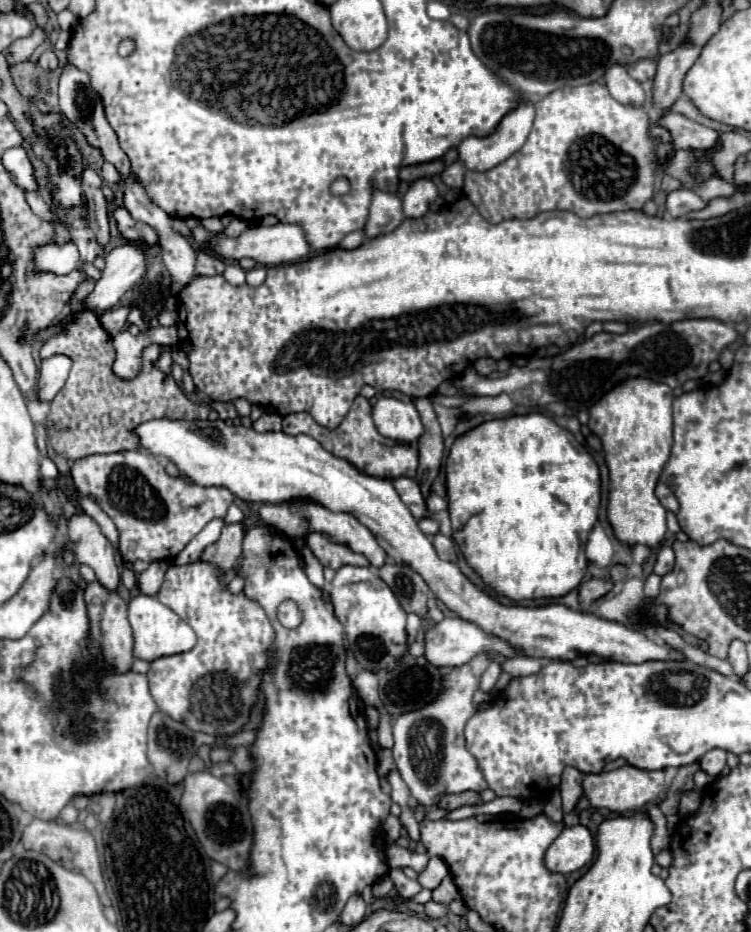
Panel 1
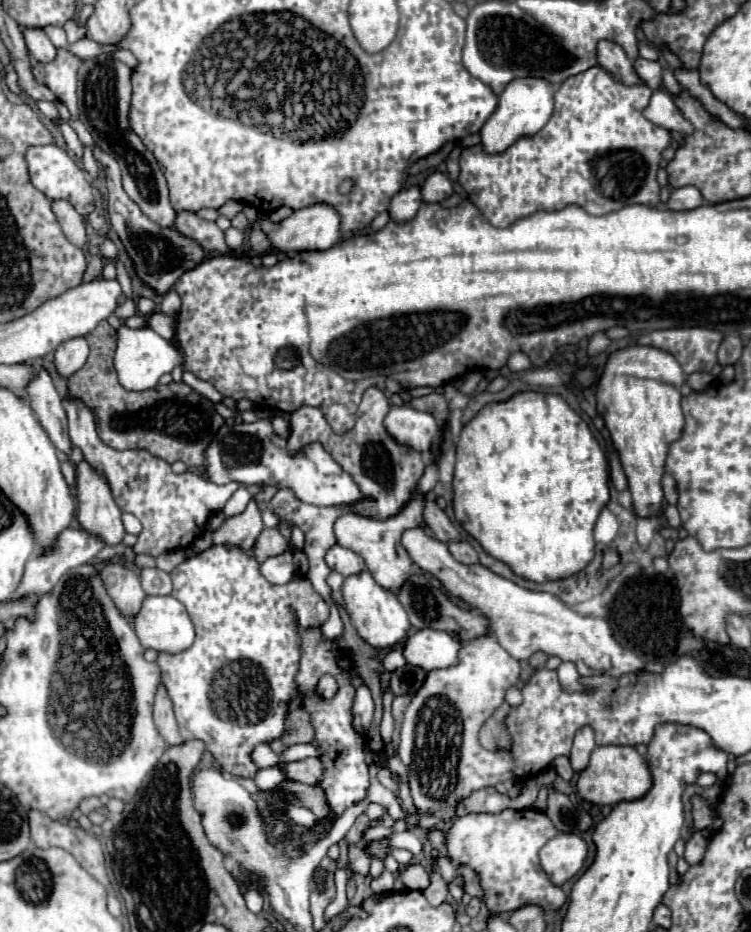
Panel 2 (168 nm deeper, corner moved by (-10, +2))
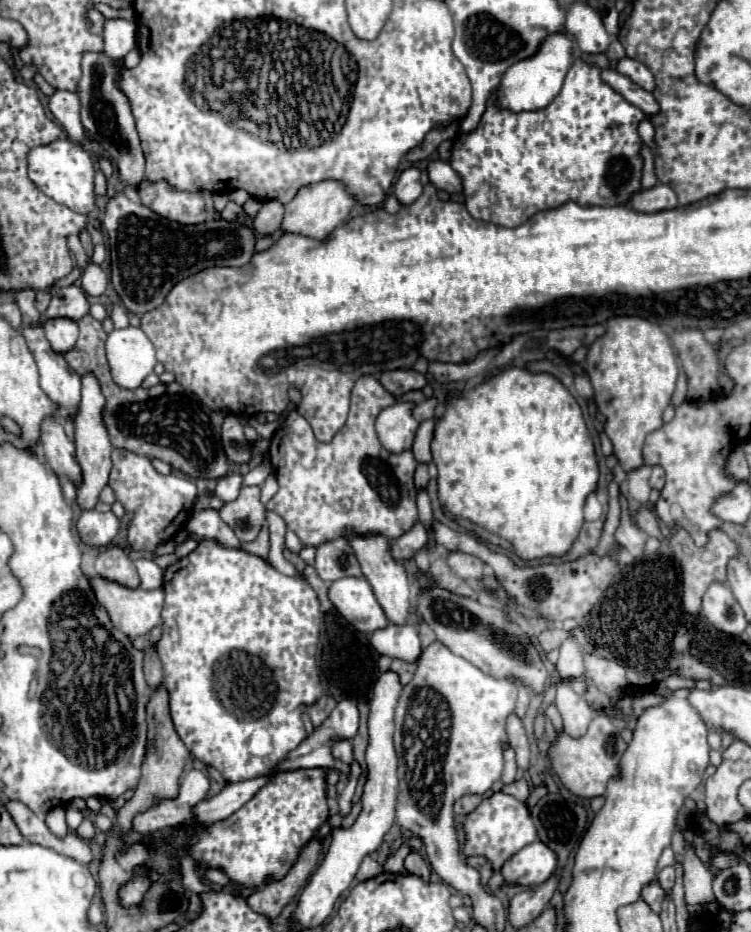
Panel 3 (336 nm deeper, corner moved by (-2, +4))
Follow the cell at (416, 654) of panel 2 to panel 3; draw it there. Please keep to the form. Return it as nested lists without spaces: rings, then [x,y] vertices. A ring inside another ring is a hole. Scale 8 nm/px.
[[[391,623],[385,629],[377,629],[369,641],[379,655],[389,655],[407,663],[419,663],[421,659],[421,639],[417,625]]]

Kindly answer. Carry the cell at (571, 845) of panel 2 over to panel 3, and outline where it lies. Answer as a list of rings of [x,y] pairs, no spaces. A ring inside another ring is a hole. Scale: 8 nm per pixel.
[[[535,841],[521,851],[517,851],[505,865],[503,877],[507,883],[515,885],[541,885],[551,877],[551,871],[557,867],[557,855],[553,849],[545,847],[545,843]]]

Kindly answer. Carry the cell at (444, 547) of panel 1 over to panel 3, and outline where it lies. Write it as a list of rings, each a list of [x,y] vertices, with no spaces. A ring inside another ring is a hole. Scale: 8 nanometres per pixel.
[[[461,551],[449,553],[447,563],[461,579],[481,579],[483,567],[485,567],[485,563],[481,563],[481,559],[473,557],[473,555],[465,555]]]

